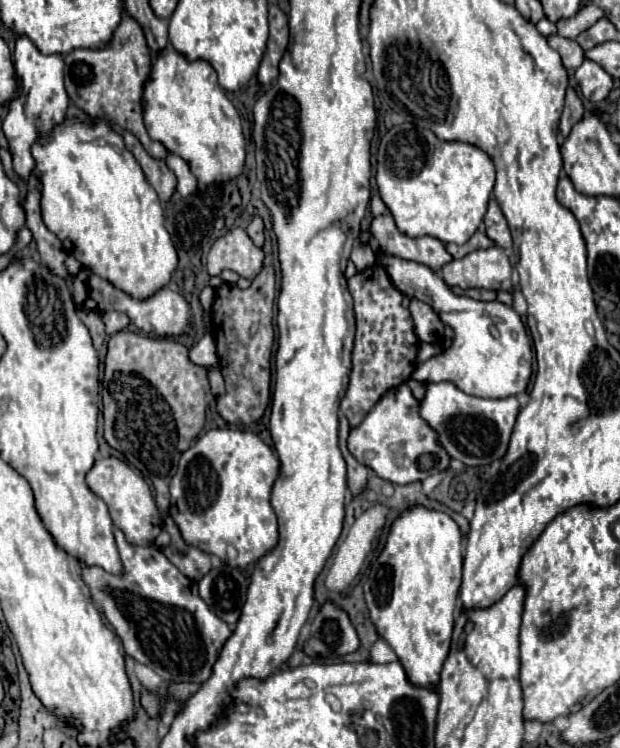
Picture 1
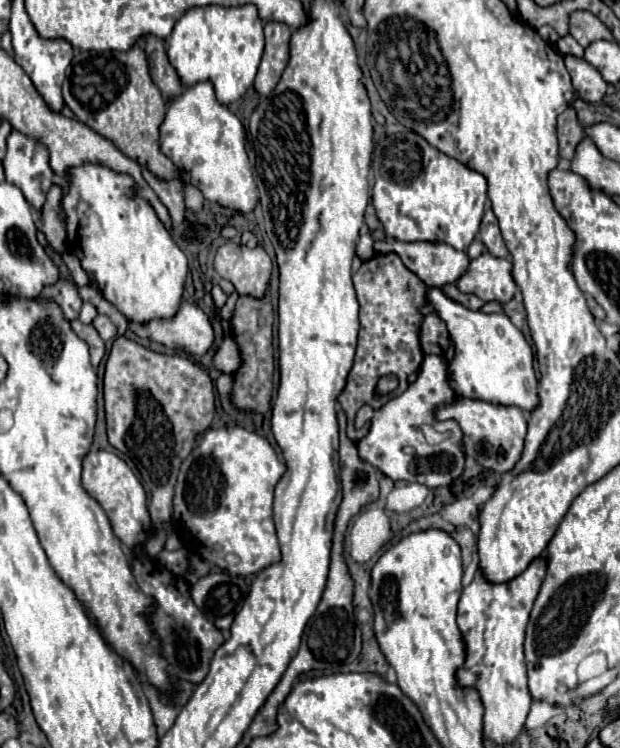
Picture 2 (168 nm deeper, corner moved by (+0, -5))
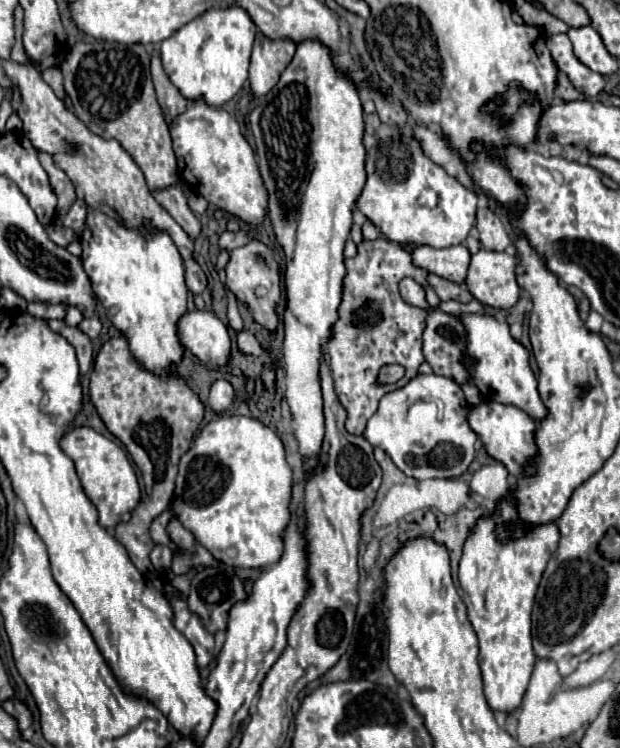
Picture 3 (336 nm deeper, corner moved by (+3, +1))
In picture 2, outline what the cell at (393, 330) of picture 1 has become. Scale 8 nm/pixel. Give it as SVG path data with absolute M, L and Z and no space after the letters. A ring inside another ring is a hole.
M388 252L388 254L374 254L370 260L362 262L360 270L354 274L354 288L360 302L360 332L358 332L354 364L346 378L346 386L338 396L338 404L348 416L350 440L358 442L368 434L370 424L364 424L360 430L356 430L354 428L356 412L364 404L370 404L374 410L378 410L388 400L402 394L408 388L408 376L420 370L420 364L424 360L424 352L418 340L420 324L424 320L424 314L420 310L428 304L430 286L424 284L414 272L410 272L402 264L396 252ZM384 374L396 374L400 386L378 400L372 394L378 378Z

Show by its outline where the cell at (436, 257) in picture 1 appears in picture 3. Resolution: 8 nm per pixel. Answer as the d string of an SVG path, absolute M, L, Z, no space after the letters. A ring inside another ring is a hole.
M459 244L459 246L449 246L449 248L431 248L431 246L417 246L413 250L413 264L437 274L441 278L447 278L451 282L463 284L467 266L469 266L469 250Z

